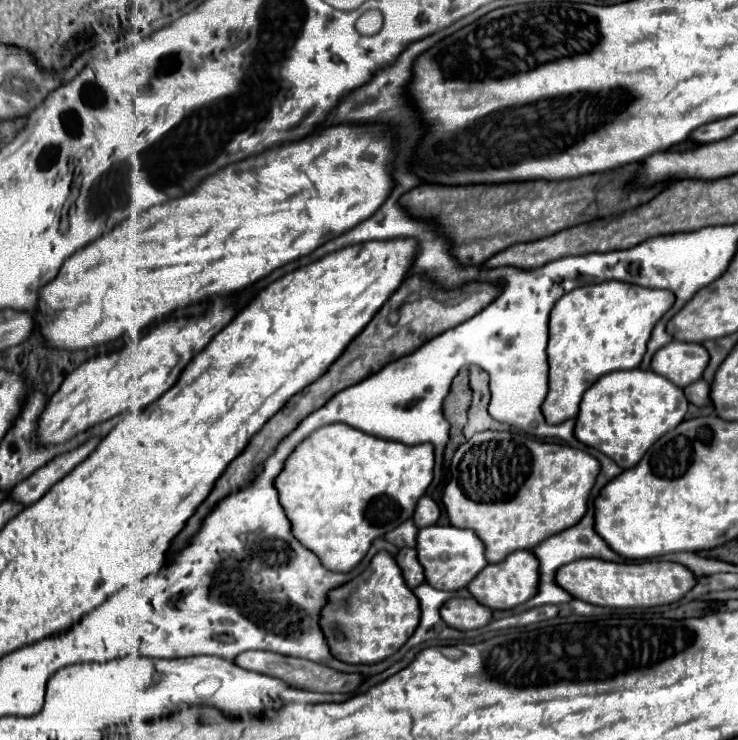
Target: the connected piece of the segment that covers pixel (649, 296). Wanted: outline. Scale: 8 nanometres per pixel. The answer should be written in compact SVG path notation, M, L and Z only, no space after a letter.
M622 281L586 285L566 293L550 313L550 391L542 403L546 421L558 425L574 419L584 391L600 377L612 371L636 369L646 353L646 343L654 325L672 305L672 291L648 289Z

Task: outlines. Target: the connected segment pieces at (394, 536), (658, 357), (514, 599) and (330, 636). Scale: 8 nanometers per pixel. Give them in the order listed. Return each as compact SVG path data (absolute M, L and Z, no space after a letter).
M412 519L404 521L402 525L398 525L394 531L386 533L384 539L390 541L396 547L414 547L416 545L416 535L418 535L418 527L414 525Z
M670 341L652 357L652 371L684 389L686 385L702 379L708 361L708 351L702 345Z
M520 550L512 553L512 557L508 557L508 561L502 561L500 565L488 565L488 569L484 569L484 573L480 573L480 577L476 577L472 585L468 585L468 591L474 595L476 601L484 603L492 611L512 609L536 595L538 581L540 581L540 571L536 555L529 550Z
M380 551L362 575L328 595L328 605L324 607L320 623L334 657L352 665L370 665L394 655L410 639L418 621L418 597L404 583L396 559L388 551Z

